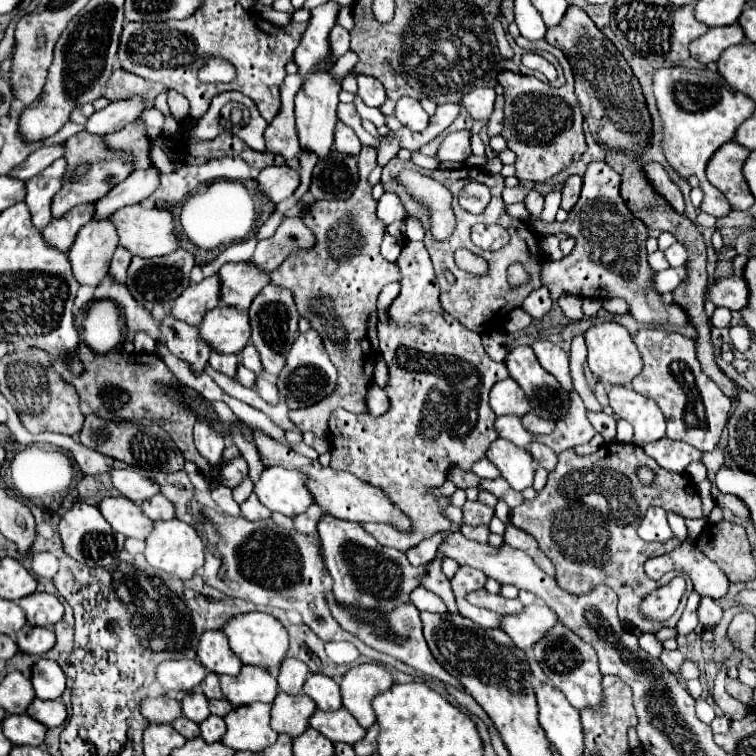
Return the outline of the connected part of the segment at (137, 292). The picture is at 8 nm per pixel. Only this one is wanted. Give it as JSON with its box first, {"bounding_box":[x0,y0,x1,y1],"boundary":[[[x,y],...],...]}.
{"bounding_box":[126,250,194,310],"boundary":[[[178,250],[172,252],[168,256],[160,256],[160,258],[140,258],[134,256],[130,266],[128,266],[128,278],[126,278],[126,286],[130,290],[130,294],[148,310],[152,310],[156,304],[168,306],[170,300],[178,298],[190,284],[190,270],[194,266],[194,256],[188,250]]]}

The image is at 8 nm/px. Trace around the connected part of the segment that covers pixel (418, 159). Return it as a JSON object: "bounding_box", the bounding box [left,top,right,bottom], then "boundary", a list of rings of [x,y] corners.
{"bounding_box":[412,152,438,170],"boundary":[[[412,152],[412,162],[414,162],[416,166],[420,166],[420,168],[428,168],[428,170],[438,168],[438,160],[436,160],[436,158],[424,156],[424,154],[420,154],[420,152]]]}

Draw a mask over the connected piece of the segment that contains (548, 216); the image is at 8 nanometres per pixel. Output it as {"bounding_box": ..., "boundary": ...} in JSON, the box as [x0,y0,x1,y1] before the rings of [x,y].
{"bounding_box":[542,188,560,222],"boundary":[[[552,188],[548,194],[546,194],[546,200],[544,200],[544,210],[542,210],[542,220],[546,222],[552,222],[556,212],[560,208],[560,190]]]}

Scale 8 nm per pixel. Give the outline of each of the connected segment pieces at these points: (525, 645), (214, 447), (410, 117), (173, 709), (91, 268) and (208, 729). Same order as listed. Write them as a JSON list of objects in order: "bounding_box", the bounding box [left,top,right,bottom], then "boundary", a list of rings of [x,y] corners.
[{"bounding_box":[502,604,558,650],"boundary":[[[546,604],[526,606],[516,616],[502,618],[502,630],[514,640],[514,644],[522,650],[532,650],[536,640],[542,640],[552,628],[558,624],[556,612]]]},{"bounding_box":[194,420,224,464],"boundary":[[[196,420],[194,426],[194,444],[198,448],[198,452],[210,462],[210,464],[218,464],[222,450],[224,450],[224,438],[216,436],[216,432],[212,432],[212,428],[208,428],[208,424],[204,424],[204,420]]]},{"bounding_box":[394,96,430,132],"boundary":[[[402,96],[396,104],[396,112],[394,116],[404,124],[408,126],[410,130],[414,132],[422,132],[426,126],[428,126],[428,120],[430,116],[424,112],[424,108],[420,106],[420,102],[416,102],[414,98],[410,96]]]},{"bounding_box":[140,694,182,724],"boundary":[[[166,694],[158,698],[144,698],[140,702],[140,712],[148,722],[158,722],[158,724],[170,724],[172,720],[182,716],[180,702]]]},{"bounding_box":[68,218,118,286],"boundary":[[[110,218],[90,220],[80,228],[76,242],[68,250],[72,272],[80,284],[98,286],[108,274],[108,264],[118,248],[116,226]]]},{"bounding_box":[200,716,226,742],"boundary":[[[208,716],[204,722],[200,722],[200,730],[202,730],[202,738],[206,742],[218,742],[222,740],[224,732],[226,732],[226,724],[220,716]]]}]

